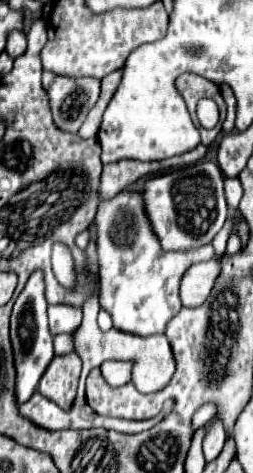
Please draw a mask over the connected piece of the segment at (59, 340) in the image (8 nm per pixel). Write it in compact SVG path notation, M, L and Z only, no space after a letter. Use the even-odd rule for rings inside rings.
M86 300L82 310L84 310L84 320L82 320L82 326L76 330L76 334L54 336L54 352L56 354L74 352L74 344L76 344L76 354L82 358L82 376L79 378L76 400L72 404L74 408L84 408L84 404L88 406L85 395L86 376L94 366L100 366L104 360L128 360L128 362L132 362L132 382L144 394L158 392L160 388L164 388L168 384L168 380L174 374L174 356L172 356L170 344L168 344L164 334L142 338L142 336L132 336L130 332L120 332L116 328L102 332L98 322L96 322L98 300Z

